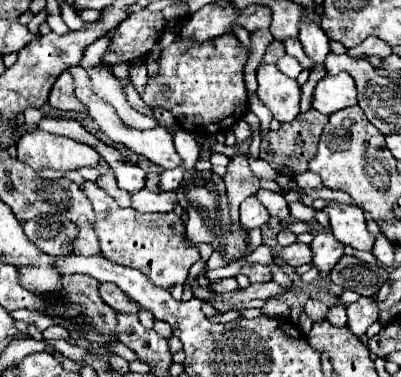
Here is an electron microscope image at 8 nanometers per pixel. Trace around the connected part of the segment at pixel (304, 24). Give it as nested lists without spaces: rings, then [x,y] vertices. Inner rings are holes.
[[[301,19],[299,21],[299,37],[297,37],[305,49],[305,53],[315,61],[315,65],[323,63],[327,53],[329,53],[329,39],[325,31],[319,27],[319,23],[311,19]]]

